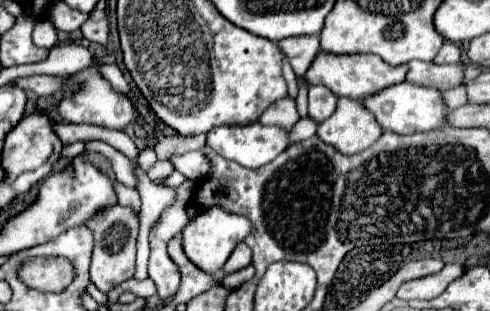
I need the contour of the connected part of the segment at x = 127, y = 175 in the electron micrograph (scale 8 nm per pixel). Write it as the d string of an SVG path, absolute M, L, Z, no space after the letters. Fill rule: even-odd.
M85 141L85 151L97 151L101 155L105 155L115 171L115 179L125 187L137 187L135 167L123 153L119 153L117 149L113 149L111 145L107 145L103 141Z

